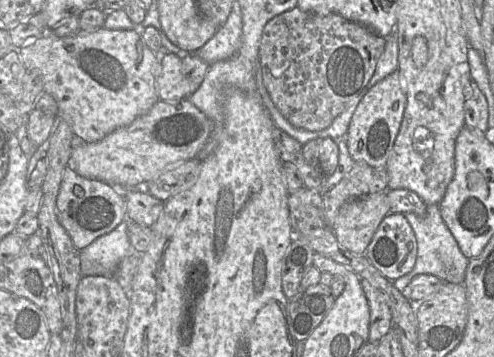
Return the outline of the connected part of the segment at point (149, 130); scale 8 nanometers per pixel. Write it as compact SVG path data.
M188 99L179 101L158 100L145 114L137 117L131 124L119 128L100 141L82 143L72 148L67 167L88 179L103 181L113 187L141 188L158 174L177 168L182 163L194 159L213 130L211 120Z

